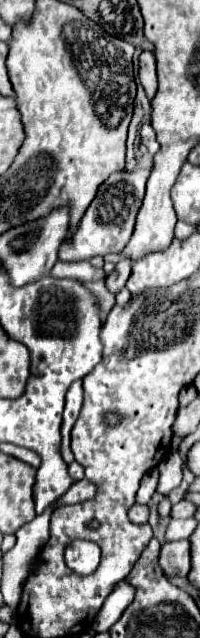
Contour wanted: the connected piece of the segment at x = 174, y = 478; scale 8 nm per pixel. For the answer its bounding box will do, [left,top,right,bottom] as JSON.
[158,455,182,495]

